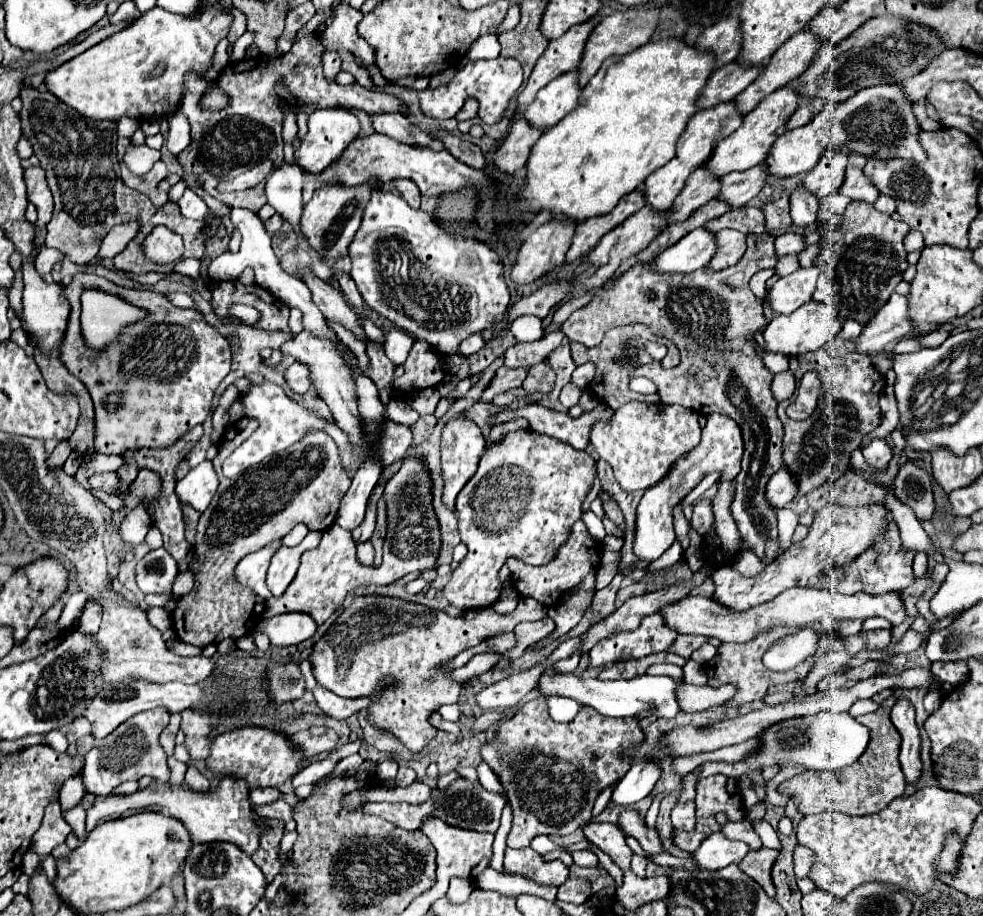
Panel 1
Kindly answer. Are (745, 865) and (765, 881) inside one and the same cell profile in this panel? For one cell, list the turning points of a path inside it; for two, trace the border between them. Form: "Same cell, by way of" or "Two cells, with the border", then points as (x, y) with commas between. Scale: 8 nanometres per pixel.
Same cell, by way of (755, 871)

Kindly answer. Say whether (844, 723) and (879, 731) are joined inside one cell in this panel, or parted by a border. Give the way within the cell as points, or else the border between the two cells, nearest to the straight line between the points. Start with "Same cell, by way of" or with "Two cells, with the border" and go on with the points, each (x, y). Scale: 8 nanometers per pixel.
Two cells, with the border (805, 769), (832, 771), (854, 764), (862, 756), (870, 741), (869, 730), (856, 719)

